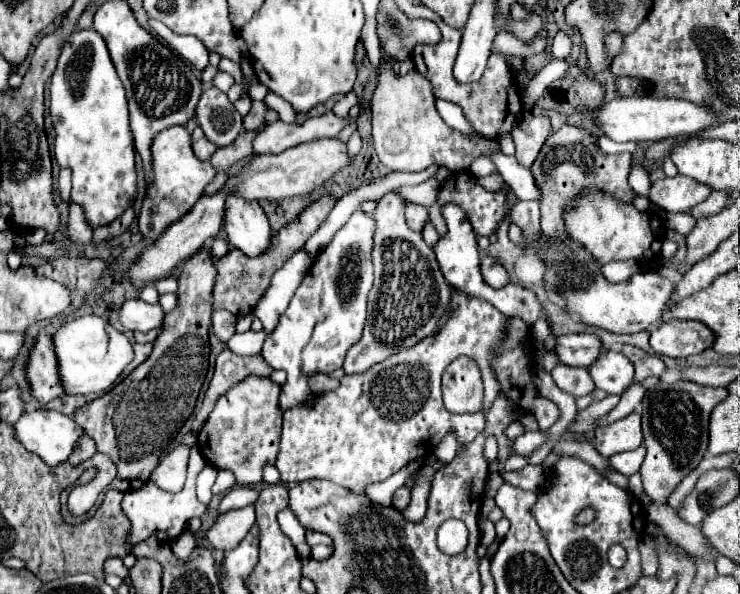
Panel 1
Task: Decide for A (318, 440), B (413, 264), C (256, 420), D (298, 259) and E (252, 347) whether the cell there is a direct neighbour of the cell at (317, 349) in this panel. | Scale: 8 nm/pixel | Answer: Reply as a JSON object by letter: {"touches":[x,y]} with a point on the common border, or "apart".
{"A":{"touches":[299,405]},"B":{"touches":[369,290]},"C":{"touches":[278,399]},"D":{"touches":[291,298]},"E":{"touches":[263,344]}}

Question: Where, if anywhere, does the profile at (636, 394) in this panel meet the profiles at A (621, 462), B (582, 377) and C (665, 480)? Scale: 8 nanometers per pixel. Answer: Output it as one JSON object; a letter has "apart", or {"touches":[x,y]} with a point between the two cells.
{"A":"apart","B":"apart","C":{"touches":[642,399]}}

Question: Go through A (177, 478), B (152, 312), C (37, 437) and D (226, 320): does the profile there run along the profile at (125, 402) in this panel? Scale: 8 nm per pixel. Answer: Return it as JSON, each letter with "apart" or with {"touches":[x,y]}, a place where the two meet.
{"A":{"touches":[159,462]},"B":{"touches":[162,321]},"C":{"touches":[77,425]},"D":{"touches":[210,321]}}

